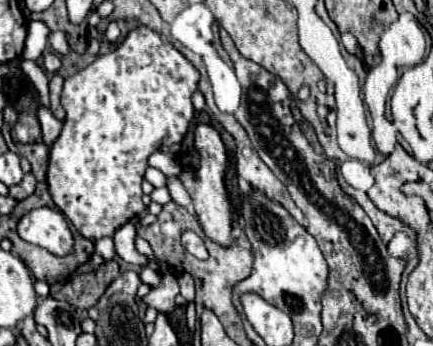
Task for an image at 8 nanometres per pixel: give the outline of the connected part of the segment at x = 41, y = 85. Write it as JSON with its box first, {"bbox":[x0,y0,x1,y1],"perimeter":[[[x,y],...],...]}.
{"bbox":[19,58,49,108],"perimeter":[[[19,58],[19,66],[21,70],[29,76],[29,80],[33,82],[39,98],[41,98],[41,104],[45,108],[49,108],[49,90],[47,90],[47,78],[45,78],[45,72],[33,62],[33,60],[25,60],[25,58]]]}

